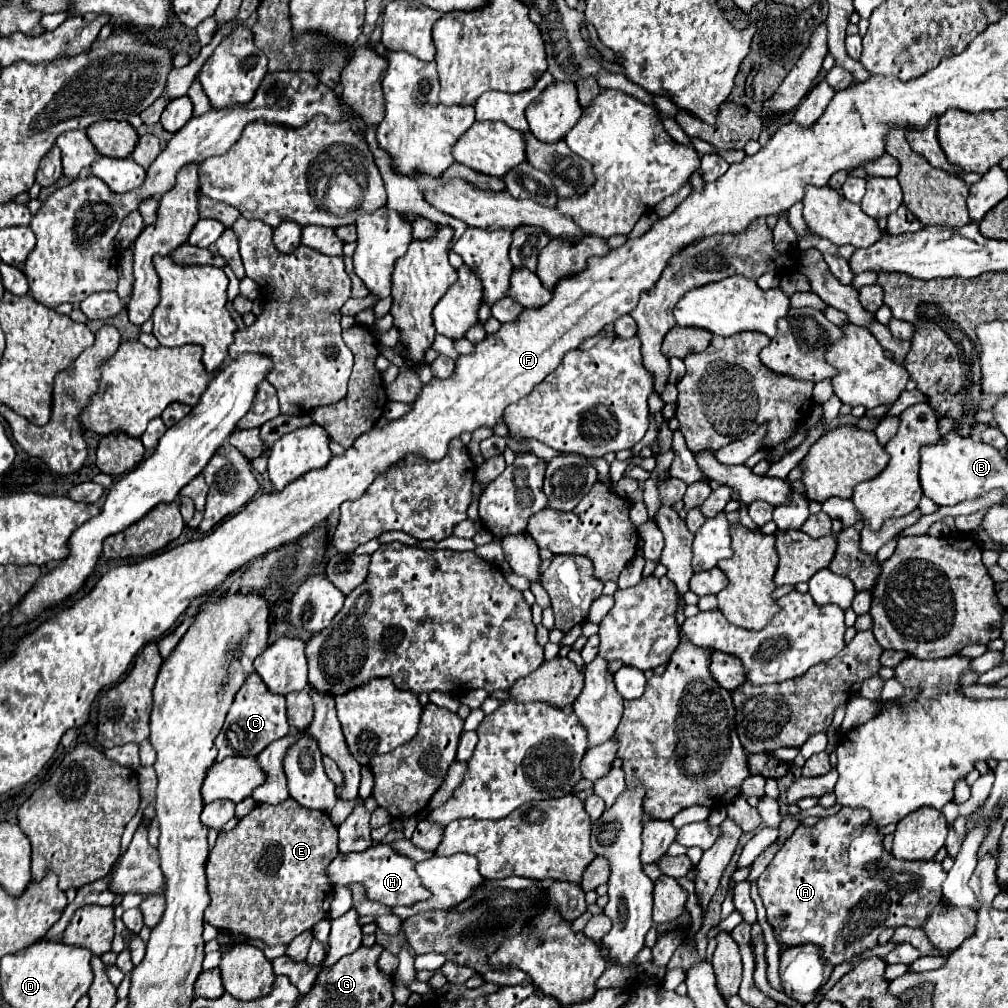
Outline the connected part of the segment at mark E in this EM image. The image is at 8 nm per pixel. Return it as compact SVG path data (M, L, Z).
M293 798L283 804L257 804L229 832L219 832L217 842L207 858L207 882L211 904L205 910L205 920L215 928L259 938L267 946L289 944L297 934L311 930L319 920L329 918L333 886L325 876L325 866L339 854L337 826L325 812L301 808Z

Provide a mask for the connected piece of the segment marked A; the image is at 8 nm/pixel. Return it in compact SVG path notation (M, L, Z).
M841 808L837 814L821 818L815 826L799 826L757 880L767 920L779 932L781 942L789 946L817 944L823 948L825 958L837 966L851 960L861 950L873 948L883 926L921 928L929 914L929 906L941 898L941 882L947 872L941 868L941 862L905 862L897 860L891 852L883 852L877 860L877 844L881 842L881 834L873 828L869 812L861 808Z

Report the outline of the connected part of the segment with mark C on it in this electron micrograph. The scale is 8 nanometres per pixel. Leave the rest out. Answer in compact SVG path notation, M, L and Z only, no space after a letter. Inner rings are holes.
M253 672L253 676L249 676L245 684L239 688L239 692L235 694L235 700L225 716L223 730L215 740L219 750L217 760L223 760L227 756L257 756L267 744L287 734L289 734L289 724L287 724L285 696L271 694L269 688L265 688L261 676Z

